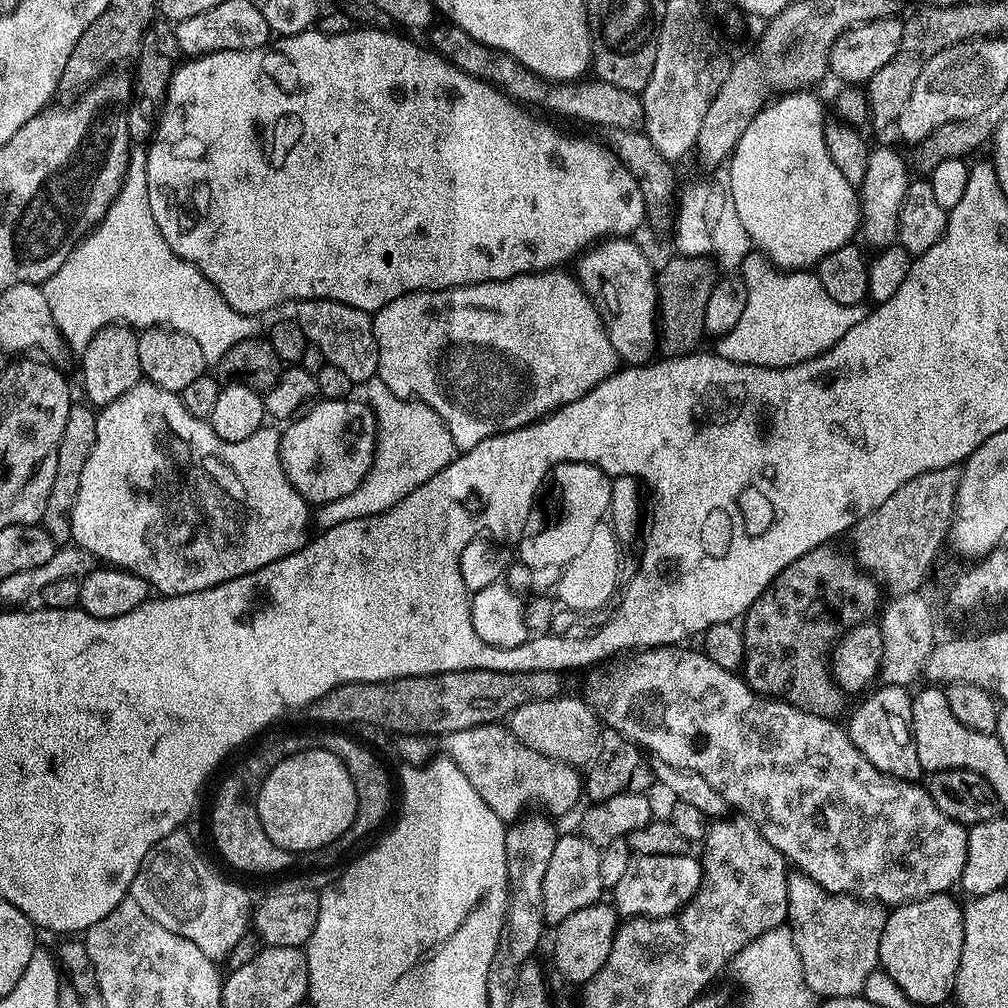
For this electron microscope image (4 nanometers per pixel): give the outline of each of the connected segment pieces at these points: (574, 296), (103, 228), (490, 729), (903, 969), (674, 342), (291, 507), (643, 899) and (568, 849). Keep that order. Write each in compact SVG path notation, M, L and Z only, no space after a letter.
M553 270L517 274L508 280L491 280L485 284L468 284L464 288L450 288L443 292L411 292L399 296L394 302L390 302L375 313L372 321L380 363L378 378L386 382L386 386L390 386L390 390L396 396L419 400L421 404L430 406L430 410L434 410L434 414L442 418L446 430L450 430L452 440L460 450L478 446L478 442L491 436L525 428L528 424L544 419L557 408L582 399L585 394L597 388L604 379L617 371L618 357L608 337L605 317L593 304L592 299L584 293L584 287L580 285L579 279L575 275L567 276L566 273L564 270Z
M133 147L128 162L128 174L103 220L76 245L66 258L66 262L42 287L46 294L46 302L50 306L53 325L70 347L83 350L94 338L98 330L107 324L126 324L133 330L167 326L176 332L186 334L202 346L202 358L205 365L214 366L238 342L257 335L261 331L255 315L234 310L226 302L226 298L218 288L196 269L195 265L180 260L170 246L166 246L166 238L158 230L154 222L154 214L150 214L150 190L146 182L147 151L143 147Z
M503 723L479 724L466 730L449 732L442 743L448 751L447 759L462 770L462 774L466 774L470 786L478 790L482 802L486 802L486 806L490 806L490 810L494 810L494 814L505 822L515 821L525 811L524 804L531 800L544 800L549 808L547 811L553 817L566 815L579 802L580 796L582 800L582 776L577 769L571 764L538 754Z
M952 894L927 896L921 900L912 900L908 904L893 907L888 914L888 921L882 930L880 943L881 969L888 971L895 987L906 998L921 1006L940 1004L944 999L953 995L956 986L956 971L962 958L962 942L964 941L964 910L952 897Z
M673 255L673 260L658 272L658 328L662 333L662 348L668 354L688 354L697 347L700 339L705 339L704 319L706 318L706 302L710 302L710 294L718 279L718 272L712 269L713 261L702 256Z
M136 384L130 390L126 390L126 394L99 409L94 446L90 450L90 458L86 458L82 482L78 486L78 498L72 511L71 543L77 548L85 548L97 561L140 576L155 591L157 588L160 596L185 596L210 590L222 582L236 580L262 566L270 566L270 562L278 562L278 558L294 554L310 536L310 532L307 532L308 520L310 524L310 505L290 486L280 461L280 432L268 427L261 426L257 432L250 434L250 438L242 438L242 442L226 442L218 438L218 434L214 434L209 421L194 418L194 414L186 410L177 393L162 390L162 386L157 384Z
M633 855L622 876L622 884L612 889L613 907L624 918L633 916L673 916L684 905L689 904L700 885L702 869L695 855Z
M561 835L554 846L554 854L550 854L546 878L542 878L545 921L559 922L587 907L599 905L602 900L600 895L605 895L605 892L600 869L600 848L584 837Z

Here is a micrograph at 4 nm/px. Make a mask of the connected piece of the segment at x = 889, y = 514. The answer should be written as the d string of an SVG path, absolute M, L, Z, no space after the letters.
M944 468L944 476L940 476L940 470L934 470L918 474L918 478L910 478L906 486L898 486L898 490L894 490L894 494L878 506L878 510L866 514L866 518L859 520L851 529L851 551L856 563L896 596L921 591L920 587L928 576L928 567L940 543L943 540L945 543L952 523L952 510L956 507L952 484L944 484L948 476L952 476L952 472Z

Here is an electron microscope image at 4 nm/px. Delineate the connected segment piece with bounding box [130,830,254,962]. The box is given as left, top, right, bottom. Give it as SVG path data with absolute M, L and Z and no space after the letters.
M177 830L162 838L146 854L138 874L134 878L130 889L130 899L138 902L154 922L166 926L174 934L194 942L202 954L206 954L213 962L224 962L234 946L238 945L241 938L249 935L250 917L254 912L254 900L248 897L248 892L240 884L219 876L206 861L200 857L196 844L184 833L184 830Z

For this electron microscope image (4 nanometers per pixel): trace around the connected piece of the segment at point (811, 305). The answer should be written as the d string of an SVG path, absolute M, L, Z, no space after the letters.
M749 251L745 256L744 261L740 264L738 269L739 275L743 276L746 282L746 310L742 310L742 318L738 320L738 326L734 326L734 330L730 330L727 335L722 338L722 354L730 362L738 362L739 364L757 364L763 368L788 368L790 365L797 363L801 364L807 360L812 360L816 356L820 356L826 350L830 350L840 341L842 334L846 334L846 330L850 330L854 326L858 326L861 318L861 313L854 310L853 305L850 304L836 304L834 298L830 298L826 294L826 290L820 288L819 279L813 278L813 275L806 270L781 270L768 259L767 256L761 254L759 251Z

